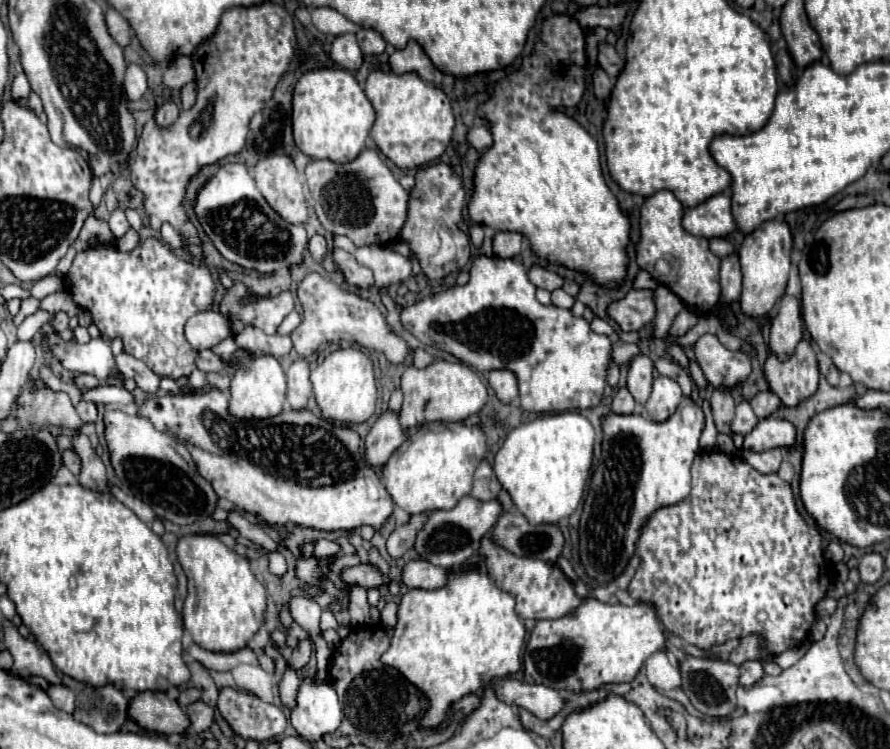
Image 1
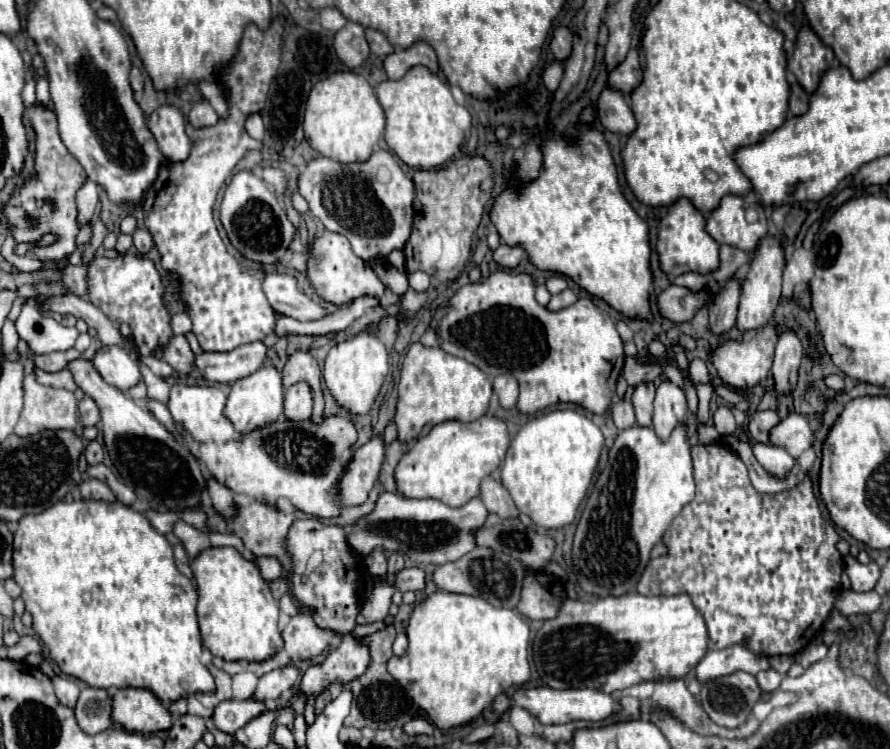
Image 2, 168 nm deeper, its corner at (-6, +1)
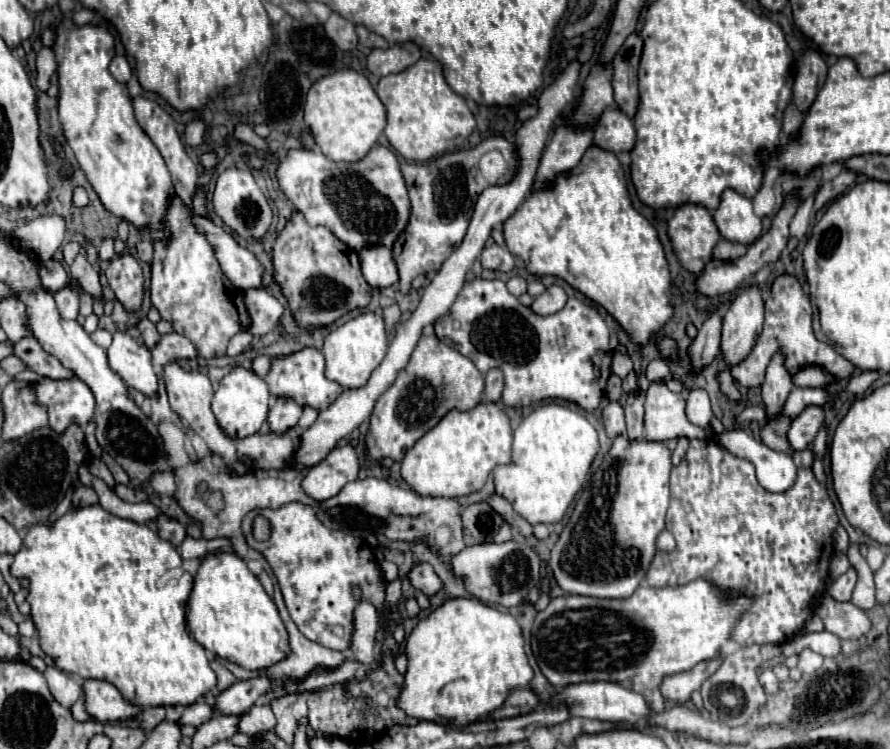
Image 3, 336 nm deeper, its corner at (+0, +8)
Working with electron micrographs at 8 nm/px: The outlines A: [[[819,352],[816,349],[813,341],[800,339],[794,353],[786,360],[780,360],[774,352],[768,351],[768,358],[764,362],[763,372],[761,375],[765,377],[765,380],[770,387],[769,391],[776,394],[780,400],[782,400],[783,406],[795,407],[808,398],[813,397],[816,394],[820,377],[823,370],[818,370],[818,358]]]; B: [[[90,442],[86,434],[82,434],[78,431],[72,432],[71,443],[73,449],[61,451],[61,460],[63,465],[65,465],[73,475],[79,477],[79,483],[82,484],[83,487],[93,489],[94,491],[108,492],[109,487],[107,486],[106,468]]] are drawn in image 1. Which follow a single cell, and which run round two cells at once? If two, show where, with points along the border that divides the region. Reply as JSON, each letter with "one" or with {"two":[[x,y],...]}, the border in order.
{"A":"one","B":{"two":[[73,449],[80,460],[79,476]]}}

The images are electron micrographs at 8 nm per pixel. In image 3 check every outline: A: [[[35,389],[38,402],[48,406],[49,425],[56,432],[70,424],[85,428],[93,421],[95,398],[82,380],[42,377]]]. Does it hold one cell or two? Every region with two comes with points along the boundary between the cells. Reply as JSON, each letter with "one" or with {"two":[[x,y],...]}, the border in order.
{"A":"one"}

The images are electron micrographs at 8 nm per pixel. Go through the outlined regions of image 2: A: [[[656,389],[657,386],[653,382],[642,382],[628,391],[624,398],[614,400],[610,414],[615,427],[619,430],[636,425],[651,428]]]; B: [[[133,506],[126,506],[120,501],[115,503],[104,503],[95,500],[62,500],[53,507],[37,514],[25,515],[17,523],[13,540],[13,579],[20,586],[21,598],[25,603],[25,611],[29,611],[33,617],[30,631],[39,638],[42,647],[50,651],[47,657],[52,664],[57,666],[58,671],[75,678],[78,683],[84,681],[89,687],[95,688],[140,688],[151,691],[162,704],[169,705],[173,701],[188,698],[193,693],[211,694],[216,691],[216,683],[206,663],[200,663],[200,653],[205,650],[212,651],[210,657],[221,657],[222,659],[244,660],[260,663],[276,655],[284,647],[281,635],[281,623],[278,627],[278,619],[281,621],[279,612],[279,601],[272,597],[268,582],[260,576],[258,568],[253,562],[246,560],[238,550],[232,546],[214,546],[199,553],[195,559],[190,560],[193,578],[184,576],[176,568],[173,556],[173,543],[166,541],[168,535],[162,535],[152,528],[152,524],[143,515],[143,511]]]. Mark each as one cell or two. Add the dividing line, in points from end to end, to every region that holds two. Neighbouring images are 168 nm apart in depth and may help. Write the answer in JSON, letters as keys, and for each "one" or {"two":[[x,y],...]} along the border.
{"A":{"two":[[631,390],[630,399],[636,424]]},"B":{"two":[[192,578],[197,592],[195,614],[201,645],[204,650]]}}

